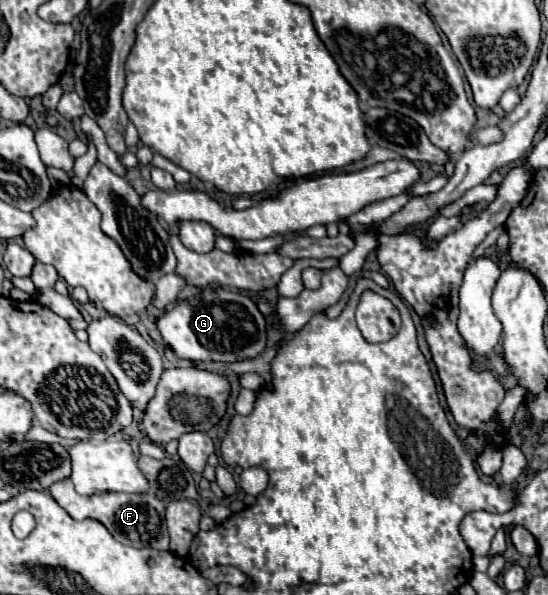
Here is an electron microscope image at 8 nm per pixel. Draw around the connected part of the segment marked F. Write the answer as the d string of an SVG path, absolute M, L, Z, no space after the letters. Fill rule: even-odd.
M70 478L60 480L52 484L50 488L54 500L74 518L74 520L98 520L102 522L110 534L134 548L156 548L156 550L168 550L168 530L166 530L166 520L164 520L164 502L150 494L122 494L122 492L110 492L106 496L82 496L74 490L74 484Z

